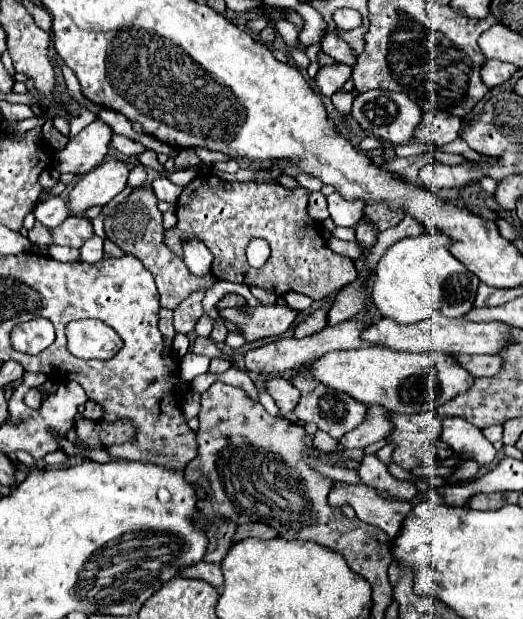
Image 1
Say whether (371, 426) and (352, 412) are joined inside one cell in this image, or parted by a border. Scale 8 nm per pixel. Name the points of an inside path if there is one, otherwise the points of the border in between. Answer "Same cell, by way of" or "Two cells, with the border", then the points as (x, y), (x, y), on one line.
Two cells, with the border (338, 443), (348, 431), (352, 431), (352, 429), (362, 424), (367, 413), (367, 406)

